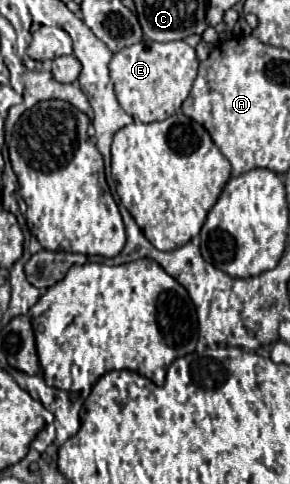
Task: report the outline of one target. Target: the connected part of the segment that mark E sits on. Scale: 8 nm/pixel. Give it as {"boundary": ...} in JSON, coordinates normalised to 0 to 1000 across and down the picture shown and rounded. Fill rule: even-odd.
{"boundary":[[[483,85],[393,110],[379,126],[379,163],[421,225],[490,254],[566,250],[600,238],[648,200],[683,151],[676,105],[641,85]]]}

